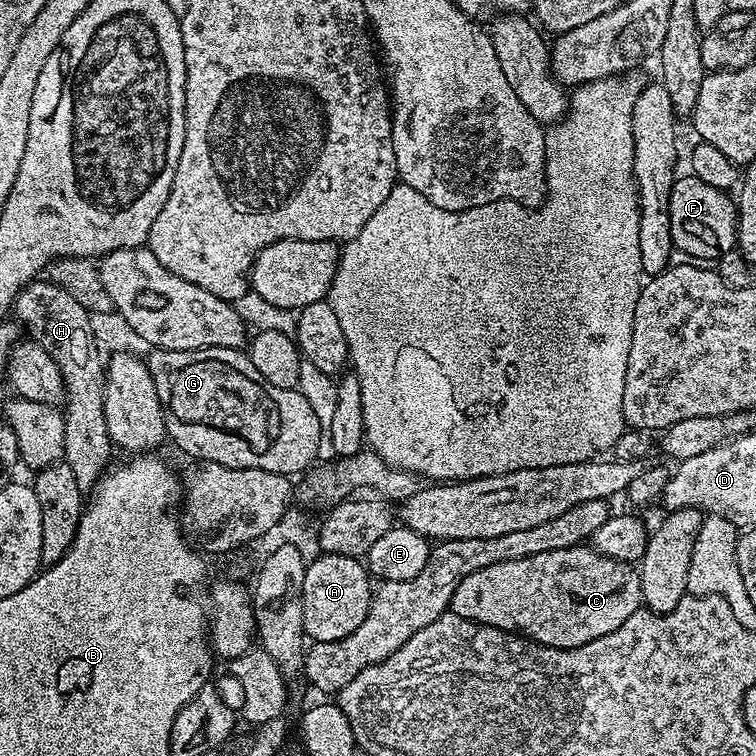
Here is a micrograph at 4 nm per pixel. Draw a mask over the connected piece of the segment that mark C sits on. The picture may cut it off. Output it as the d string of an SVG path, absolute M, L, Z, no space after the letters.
M591 546L546 550L544 554L530 554L528 558L514 558L510 562L494 562L494 566L474 570L474 574L466 574L466 578L462 578L462 582L458 582L450 605L450 611L458 614L458 618L473 620L475 624L494 626L504 632L515 632L537 644L544 644L548 648L577 648L586 642L594 642L594 638L602 638L602 634L610 634L610 630L618 630L618 626L622 626L622 622L626 622L626 618L630 618L630 614L641 611L641 608L639 571L629 561L615 560L604 556Z

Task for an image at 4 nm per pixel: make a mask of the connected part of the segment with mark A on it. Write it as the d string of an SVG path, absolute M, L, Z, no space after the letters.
M320 554L317 557L307 565L302 585L304 635L312 642L338 642L362 626L362 618L370 610L374 584L367 567L355 556Z

